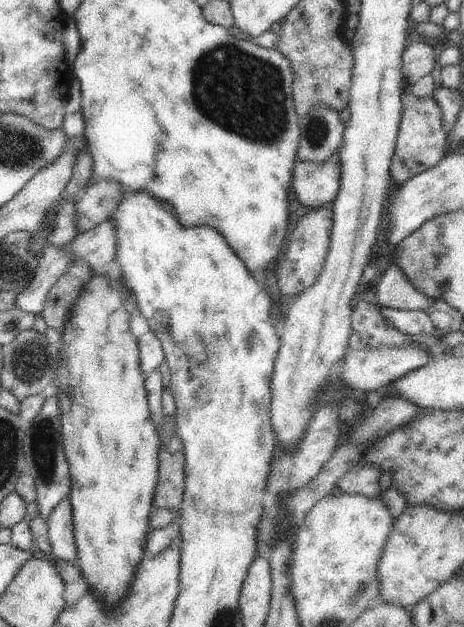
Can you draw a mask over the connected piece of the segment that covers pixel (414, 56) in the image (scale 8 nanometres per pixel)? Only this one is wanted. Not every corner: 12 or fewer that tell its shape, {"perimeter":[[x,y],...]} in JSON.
{"perimeter":[[410,43],[401,73],[407,86],[432,73],[435,58],[428,43]]}

